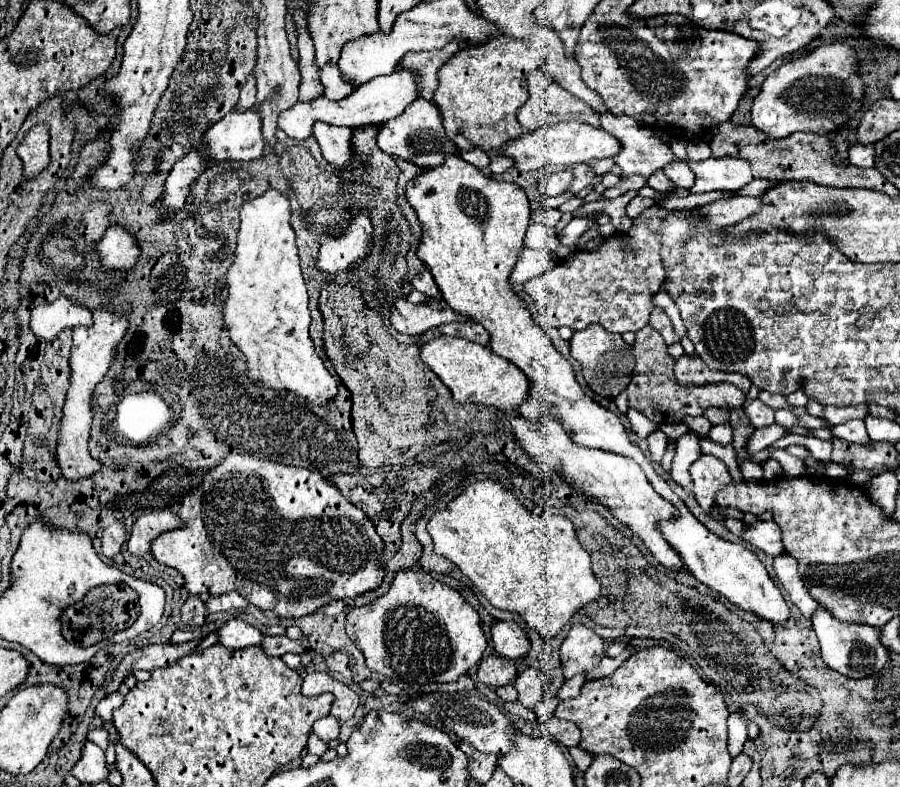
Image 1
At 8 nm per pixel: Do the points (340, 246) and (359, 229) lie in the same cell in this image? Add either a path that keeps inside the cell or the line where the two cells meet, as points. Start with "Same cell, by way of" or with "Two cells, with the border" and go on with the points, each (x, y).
Same cell, by way of (350, 239)

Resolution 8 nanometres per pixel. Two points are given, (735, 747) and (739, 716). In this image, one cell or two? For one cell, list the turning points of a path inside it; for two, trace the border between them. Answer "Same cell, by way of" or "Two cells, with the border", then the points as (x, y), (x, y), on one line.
Same cell, by way of (737, 732)

